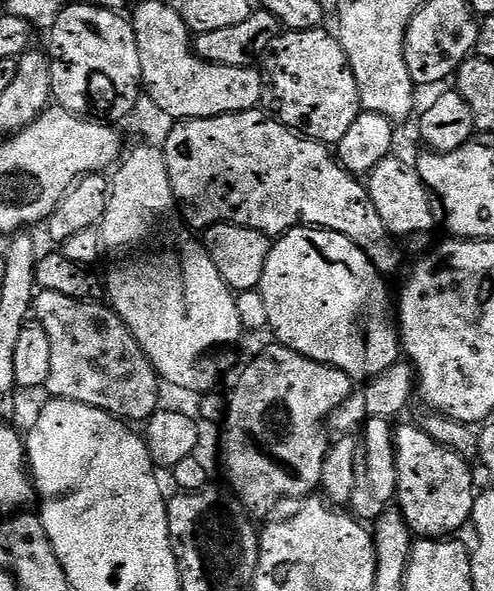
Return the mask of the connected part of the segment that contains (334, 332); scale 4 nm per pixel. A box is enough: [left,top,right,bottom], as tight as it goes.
[260,229,403,382]

